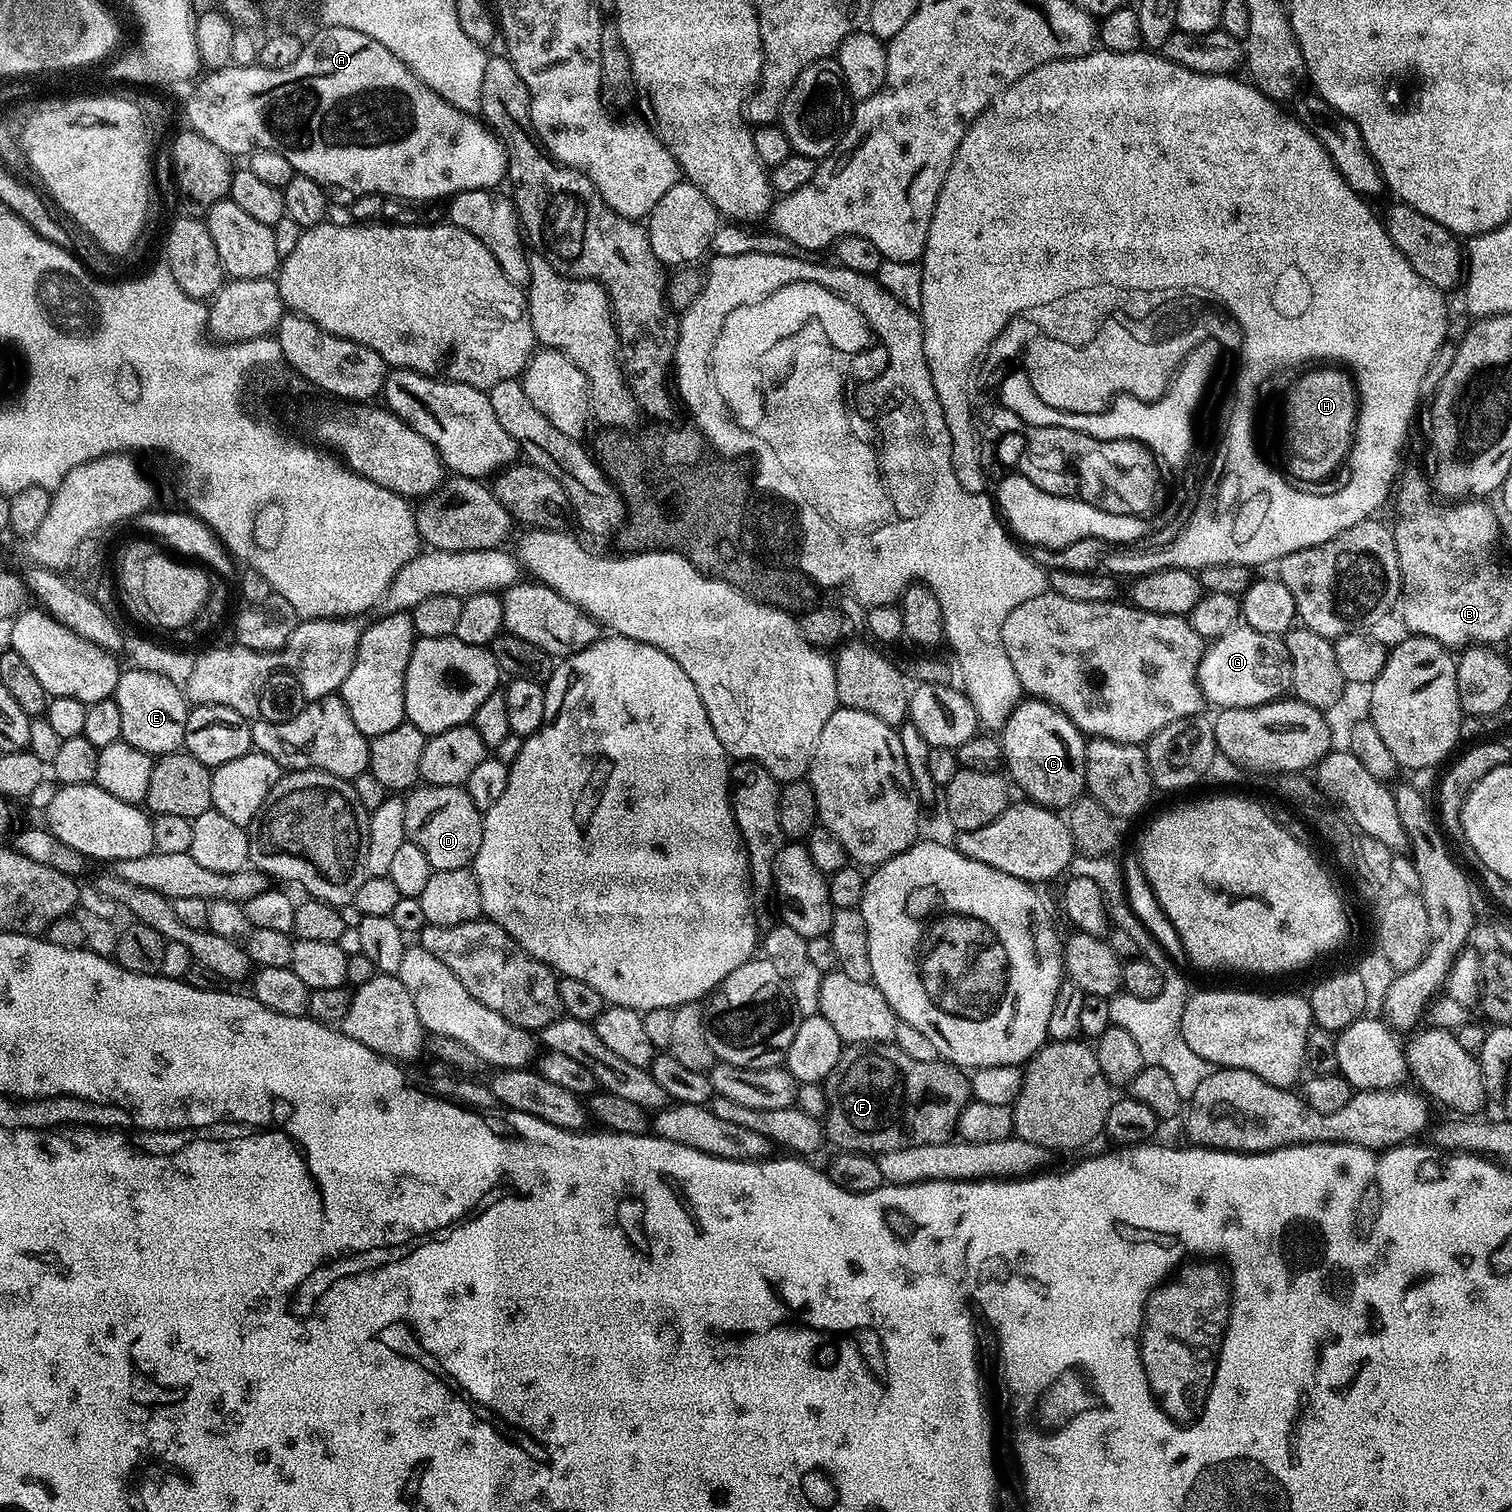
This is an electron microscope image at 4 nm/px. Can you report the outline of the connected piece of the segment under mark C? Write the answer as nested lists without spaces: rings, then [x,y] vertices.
[[[1021,699],[1004,723],[1002,747],[1003,763],[1006,772],[1008,768],[1011,783],[1015,787],[1017,784],[1031,803],[1053,810],[1067,810],[1085,791],[1086,737],[1052,704],[1044,700]]]

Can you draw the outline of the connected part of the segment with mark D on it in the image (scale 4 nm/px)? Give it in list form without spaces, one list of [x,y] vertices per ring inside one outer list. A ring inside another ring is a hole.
[[[424,784],[407,793],[404,801],[404,835],[422,854],[426,854],[426,862],[437,872],[442,870],[458,870],[468,868],[478,854],[478,846],[482,846],[482,826],[484,817],[482,809],[474,806],[467,787],[434,786]]]

